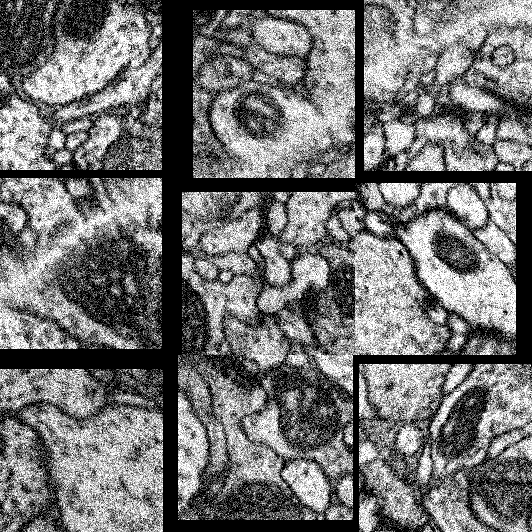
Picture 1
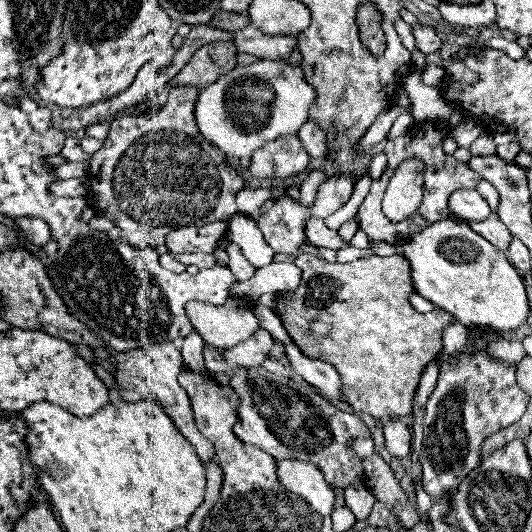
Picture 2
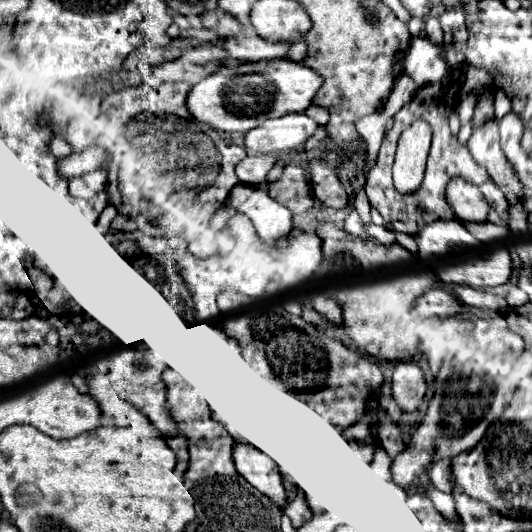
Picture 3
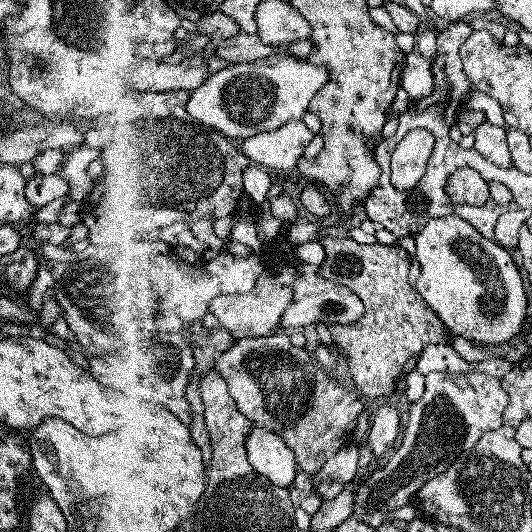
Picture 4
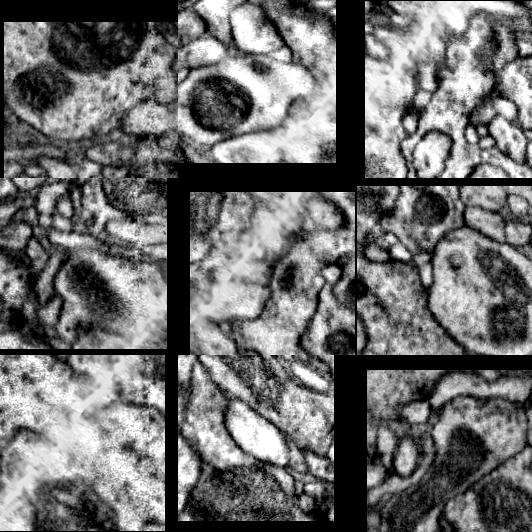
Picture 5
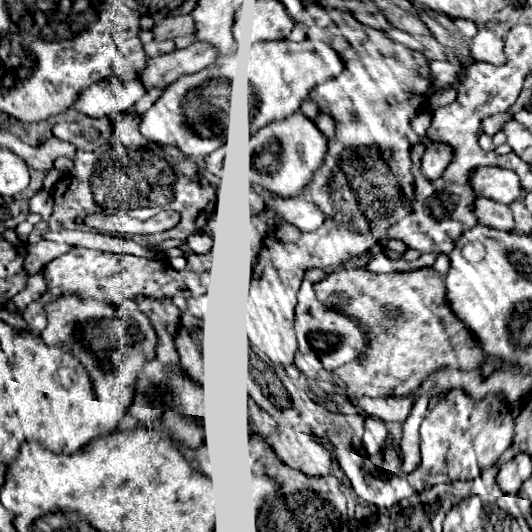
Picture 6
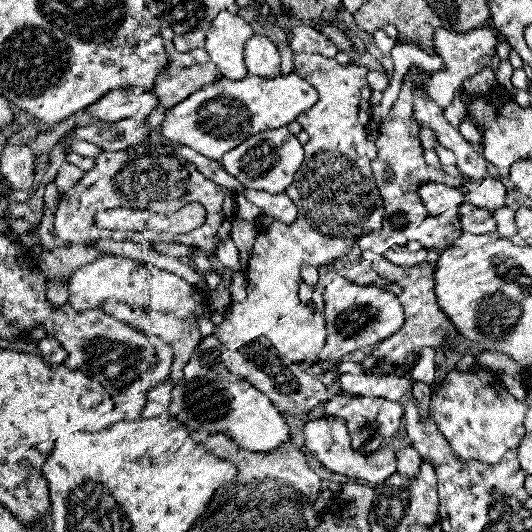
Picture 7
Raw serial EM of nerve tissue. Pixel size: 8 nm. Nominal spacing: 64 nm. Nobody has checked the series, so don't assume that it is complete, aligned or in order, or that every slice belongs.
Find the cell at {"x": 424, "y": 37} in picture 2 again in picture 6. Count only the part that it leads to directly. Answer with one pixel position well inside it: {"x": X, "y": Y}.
{"x": 404, "y": 22}

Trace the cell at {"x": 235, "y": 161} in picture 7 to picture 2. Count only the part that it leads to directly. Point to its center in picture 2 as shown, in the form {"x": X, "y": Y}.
{"x": 286, "y": 158}

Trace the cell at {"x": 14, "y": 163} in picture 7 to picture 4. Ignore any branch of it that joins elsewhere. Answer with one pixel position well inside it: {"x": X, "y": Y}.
{"x": 41, "y": 191}

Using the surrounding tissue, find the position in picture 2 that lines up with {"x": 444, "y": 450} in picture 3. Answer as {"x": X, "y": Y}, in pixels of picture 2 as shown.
{"x": 427, "y": 493}

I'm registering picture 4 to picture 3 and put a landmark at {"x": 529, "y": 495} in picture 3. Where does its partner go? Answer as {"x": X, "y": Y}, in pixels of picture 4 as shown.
{"x": 509, "y": 511}

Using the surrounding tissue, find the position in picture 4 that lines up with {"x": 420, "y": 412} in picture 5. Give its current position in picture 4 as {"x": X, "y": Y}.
{"x": 403, "y": 383}

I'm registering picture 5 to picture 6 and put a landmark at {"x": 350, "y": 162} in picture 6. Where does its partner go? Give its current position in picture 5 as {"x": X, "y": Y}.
{"x": 329, "y": 140}

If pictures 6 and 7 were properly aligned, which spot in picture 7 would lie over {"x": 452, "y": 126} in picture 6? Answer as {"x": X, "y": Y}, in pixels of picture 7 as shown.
{"x": 396, "y": 138}

